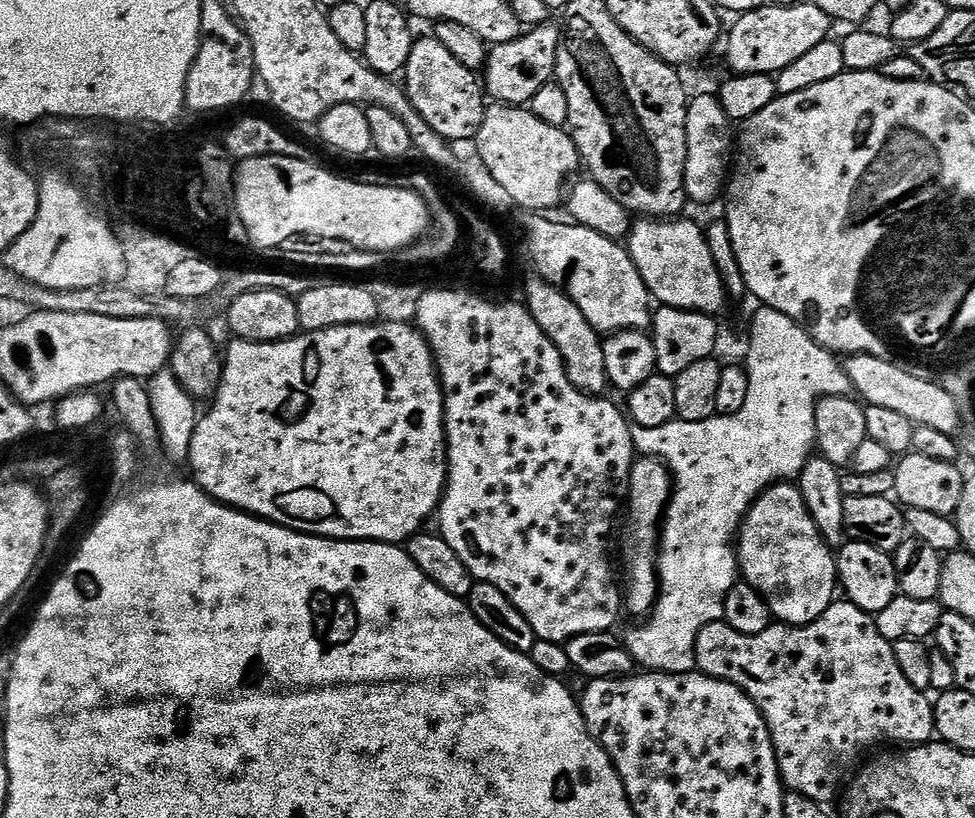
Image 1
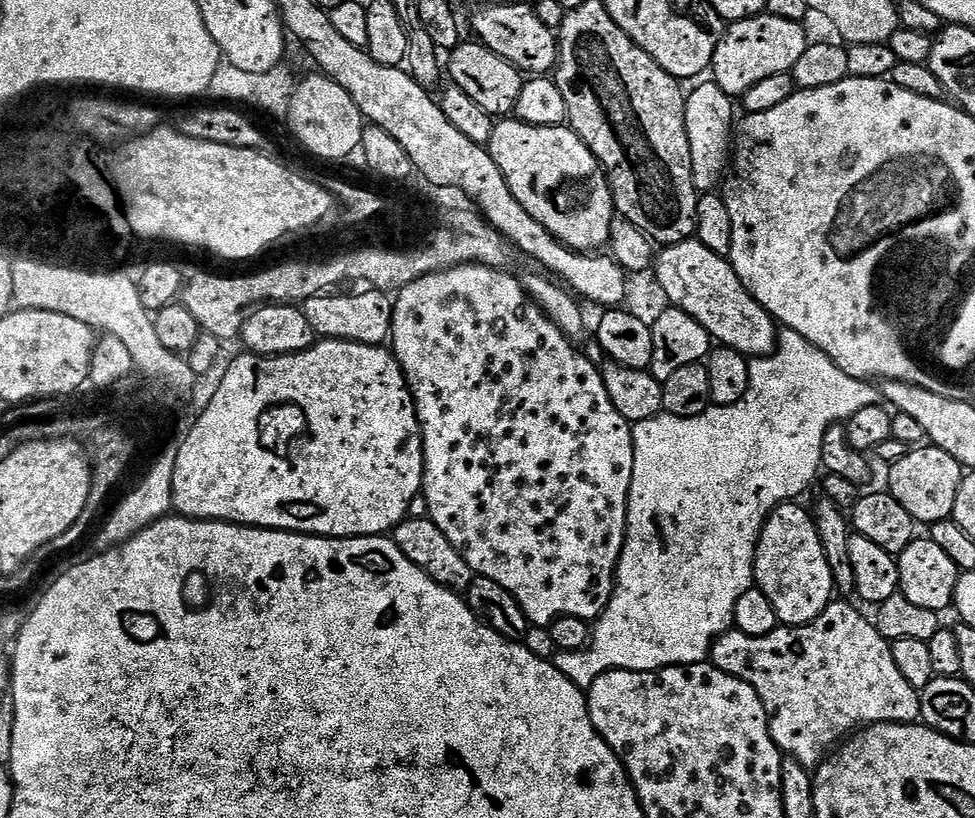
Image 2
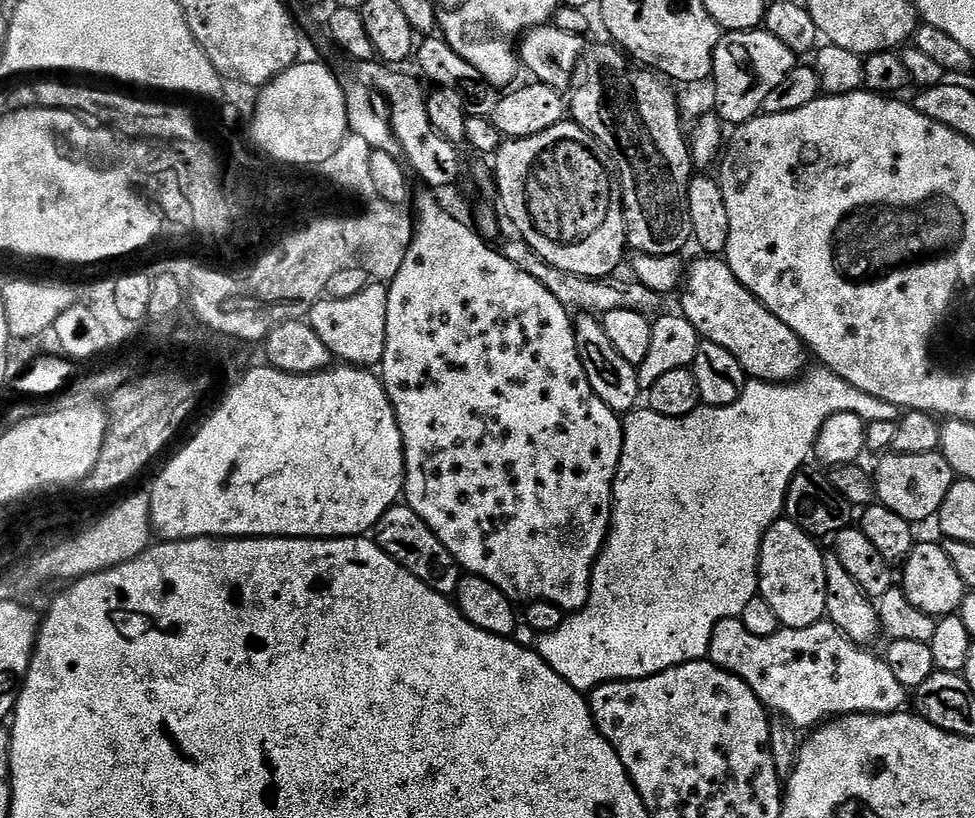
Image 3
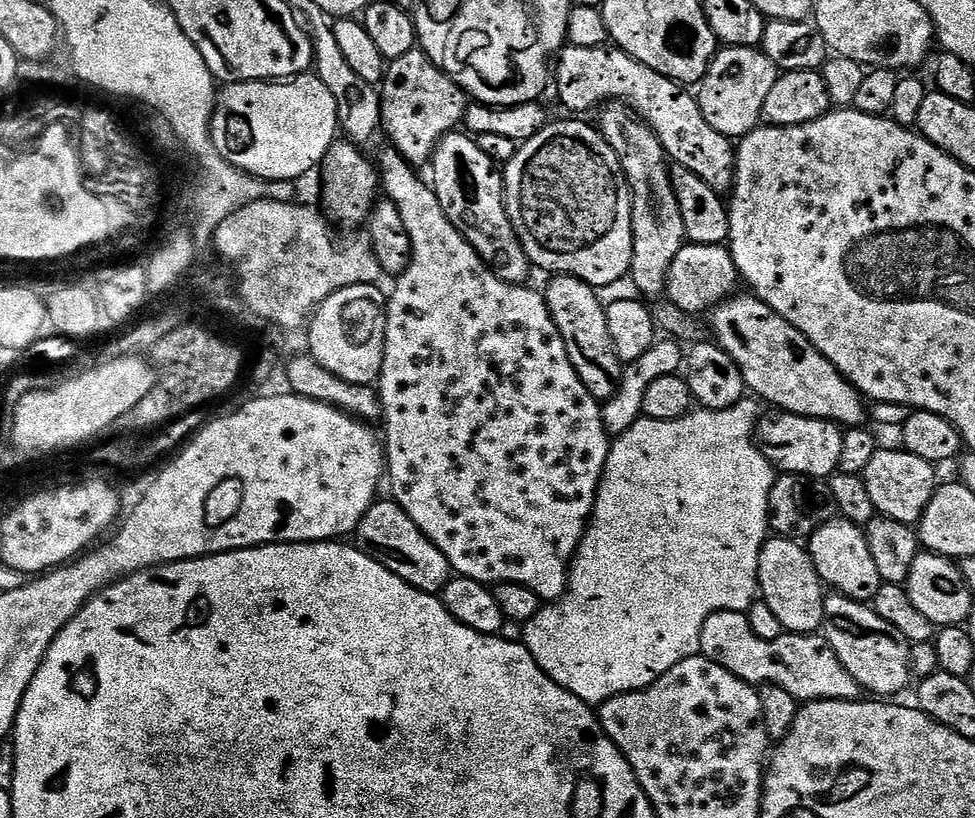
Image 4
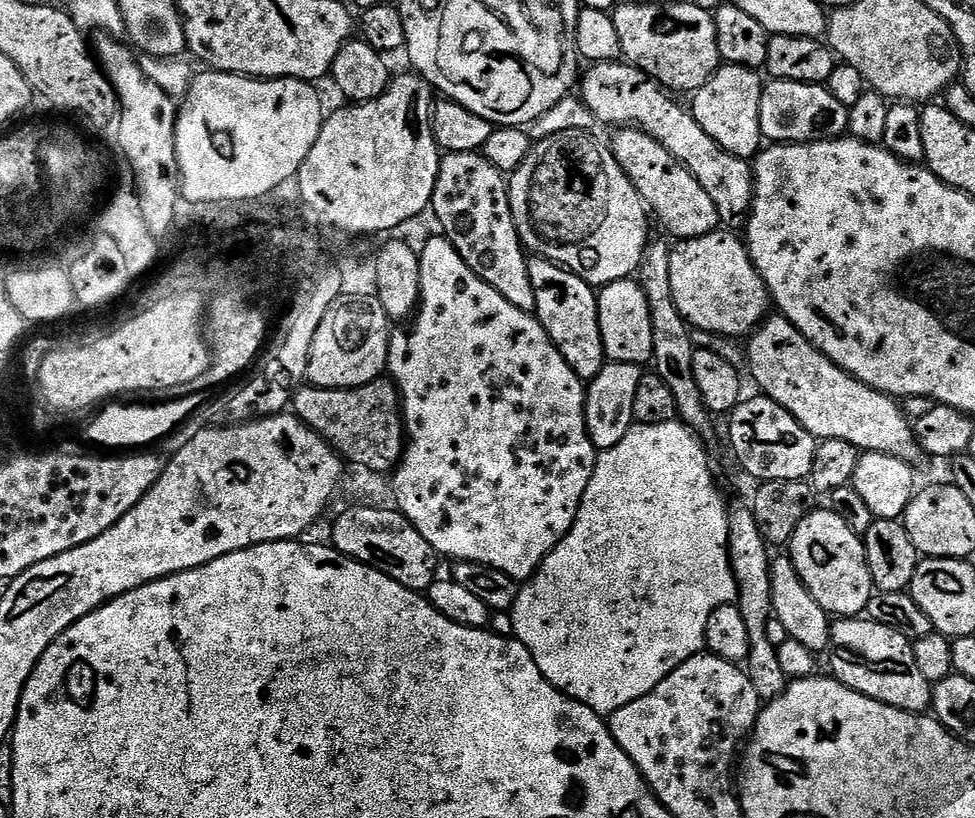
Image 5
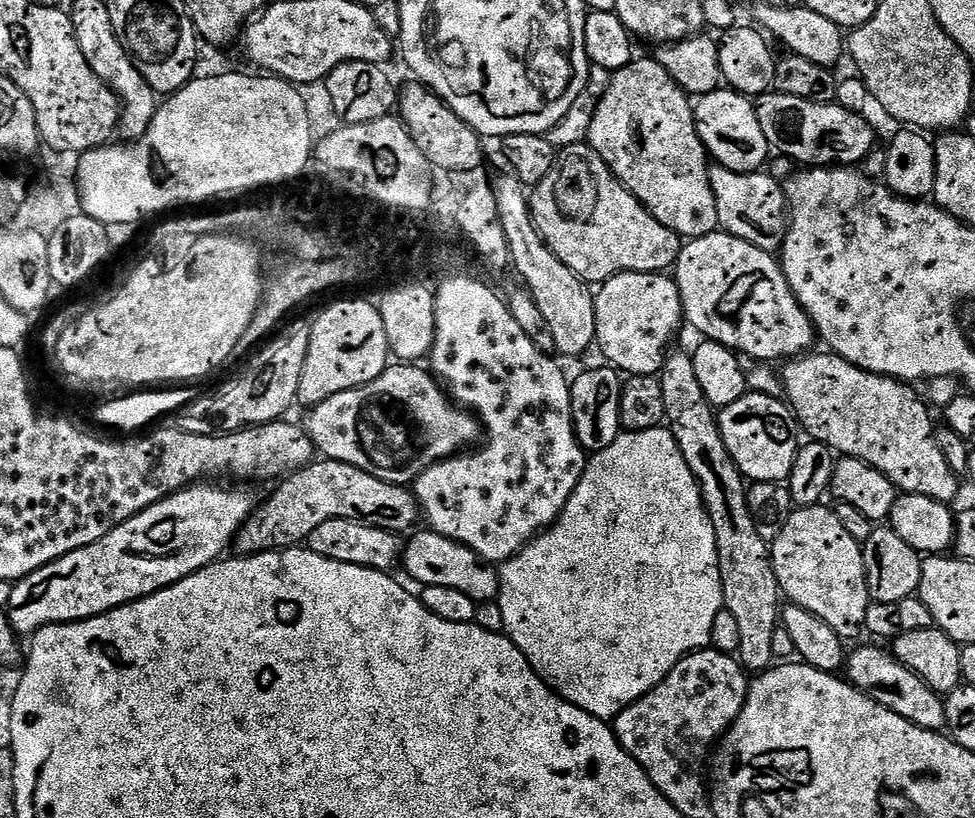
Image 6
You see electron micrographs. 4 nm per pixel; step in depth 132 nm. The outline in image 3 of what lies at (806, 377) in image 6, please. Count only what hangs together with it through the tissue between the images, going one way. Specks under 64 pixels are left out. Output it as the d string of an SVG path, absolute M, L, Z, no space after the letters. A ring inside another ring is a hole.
M700 258L692 265L687 265L686 279L682 284L682 293L680 304L682 315L688 319L694 326L694 330L704 340L714 342L722 346L722 350L730 350L734 358L742 366L745 377L753 380L767 380L769 382L791 382L801 375L809 367L810 353L804 347L804 341L786 326L773 314L760 300L757 300L747 288L742 286L742 282L736 280L736 276L730 270L727 259L724 258Z

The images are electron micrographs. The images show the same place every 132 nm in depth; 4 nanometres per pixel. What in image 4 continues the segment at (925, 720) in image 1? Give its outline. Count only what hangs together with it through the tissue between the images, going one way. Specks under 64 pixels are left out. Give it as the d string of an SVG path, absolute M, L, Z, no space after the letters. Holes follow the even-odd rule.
M722 610L721 612L710 613L702 626L699 655L705 656L710 662L714 662L726 670L730 670L730 674L734 674L739 680L745 680L747 684L753 686L766 684L786 685L788 692L797 702L810 700L858 700L862 696L860 683L852 677L850 670L846 670L846 666L842 666L838 654L834 654L834 650L830 647L827 640L824 639L823 635L793 632L789 636L783 634L776 641L767 641L765 638L760 638L751 629L747 615L742 612Z

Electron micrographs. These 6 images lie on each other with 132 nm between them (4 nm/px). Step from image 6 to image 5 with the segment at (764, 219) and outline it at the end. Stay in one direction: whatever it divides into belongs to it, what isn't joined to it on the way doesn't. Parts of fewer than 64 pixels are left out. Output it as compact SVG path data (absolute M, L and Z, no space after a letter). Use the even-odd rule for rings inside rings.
M601 60L589 68L592 69L588 73L583 73L578 92L584 95L585 106L602 123L639 128L666 146L672 157L679 164L685 164L690 174L698 178L702 190L710 194L720 215L721 225L736 226L732 224L739 220L741 223L747 217L752 210L752 199L756 197L756 182L753 165L745 157L722 150L722 146L718 146L718 142L714 142L714 138L710 138L710 134L698 126L691 111L685 105L683 108L675 95L669 94L655 80L645 76L642 69L620 60Z

